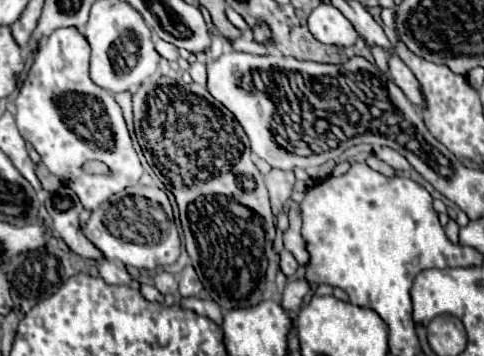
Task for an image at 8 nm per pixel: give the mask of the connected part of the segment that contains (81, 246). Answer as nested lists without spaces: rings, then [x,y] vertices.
[[[70,195],[68,201],[70,201],[70,209],[66,209],[66,211],[58,211],[58,209],[54,209],[52,203],[48,203],[48,213],[54,219],[56,233],[66,241],[66,245],[74,253],[88,257],[88,259],[102,259],[102,253],[84,237],[84,233],[78,225],[78,215],[82,213],[82,203],[78,201],[76,195]]]

